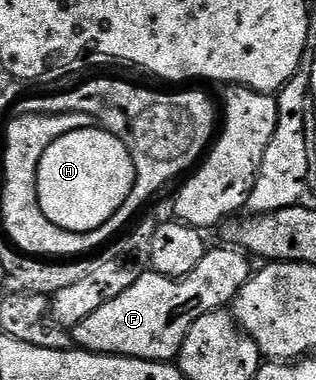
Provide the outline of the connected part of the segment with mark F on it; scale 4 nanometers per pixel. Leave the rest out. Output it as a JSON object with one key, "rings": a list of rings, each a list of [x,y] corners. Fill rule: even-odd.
{"rings":[[[206,249],[203,260],[182,278],[168,278],[152,272],[139,276],[131,288],[103,303],[73,327],[72,341],[92,354],[119,354],[122,358],[172,363],[197,317],[232,303],[250,280],[250,259],[240,249],[225,249],[229,250]]]}

